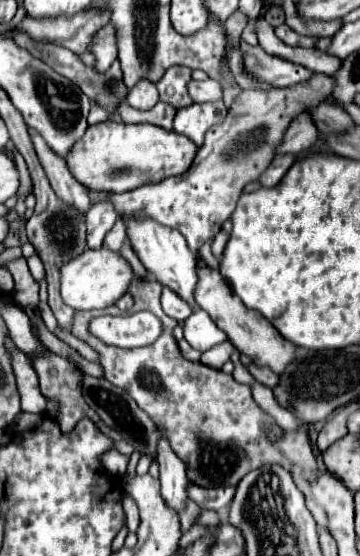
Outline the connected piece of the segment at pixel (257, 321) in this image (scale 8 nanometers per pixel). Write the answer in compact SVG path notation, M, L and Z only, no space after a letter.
M208 265L198 267L198 283L194 289L194 301L228 335L228 339L234 343L234 347L240 353L254 357L256 365L268 365L274 373L278 373L282 371L282 367L286 367L286 363L290 363L290 359L294 359L296 347L290 341L286 341L266 319L262 319L258 311L250 311L248 307L244 307L240 299L232 293L230 285L226 283L226 279L220 275L218 269L210 269Z

